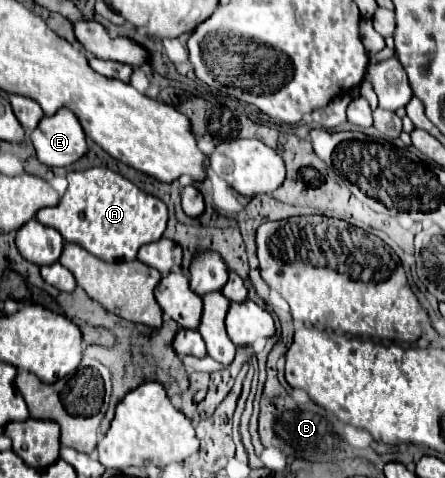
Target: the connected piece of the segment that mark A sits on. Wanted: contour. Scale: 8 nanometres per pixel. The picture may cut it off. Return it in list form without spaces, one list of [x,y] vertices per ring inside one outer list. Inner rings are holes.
[[[106,167],[70,171],[68,189],[60,203],[36,213],[38,223],[60,231],[64,241],[78,243],[88,253],[108,263],[134,261],[142,245],[162,237],[166,219],[166,205],[158,197],[140,191],[134,183]]]

